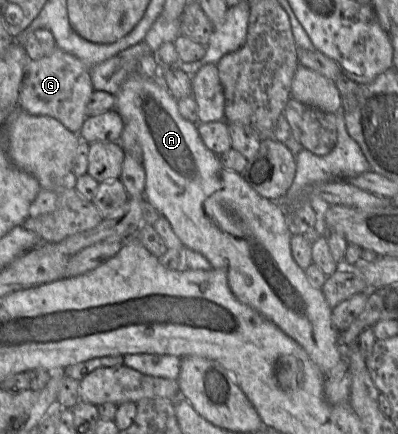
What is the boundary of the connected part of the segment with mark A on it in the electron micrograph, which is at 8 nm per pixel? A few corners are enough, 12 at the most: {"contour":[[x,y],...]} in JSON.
{"contour":[[161,81],[114,110],[144,199],[326,375],[332,308],[285,209],[225,169]]}

